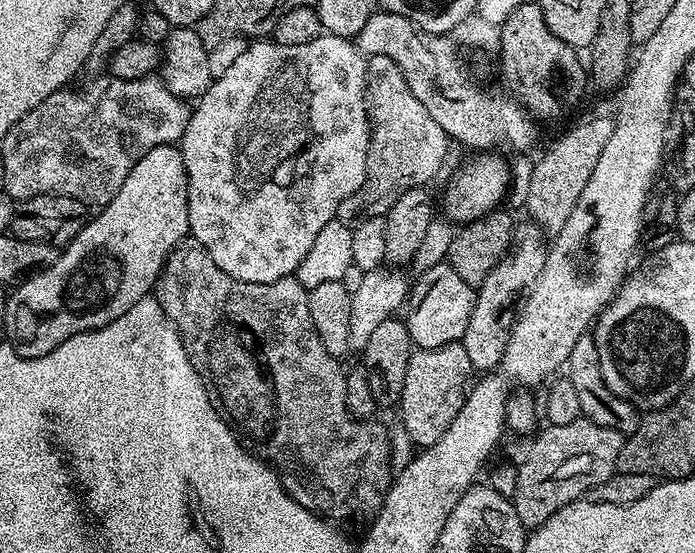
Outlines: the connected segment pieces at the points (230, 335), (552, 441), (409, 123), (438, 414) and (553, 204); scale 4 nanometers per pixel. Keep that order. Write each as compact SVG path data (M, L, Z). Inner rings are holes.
M184 242L172 249L164 261L164 268L156 279L154 295L162 310L172 320L172 323L180 329L180 337L184 343L186 354L190 358L190 366L194 366L196 374L200 376L208 391L208 397L212 399L212 405L216 411L235 426L245 437L249 436L257 444L259 455L278 473L284 481L284 488L306 510L316 513L321 518L327 518L332 522L348 520L351 516L364 516L379 512L384 495L388 493L388 485L394 479L393 469L388 469L388 432L382 425L376 424L375 419L355 420L348 413L346 406L346 375L345 369L340 369L341 361L329 354L326 346L322 346L322 338L318 338L318 330L314 330L314 318L310 318L310 302L308 301L308 289L296 281L295 275L278 278L278 282L263 284L262 282L242 282L238 278L230 278L226 270L218 270L214 266L214 258L201 244Z
M583 418L566 422L566 426L541 427L524 461L516 468L516 493L510 497L525 529L539 528L546 518L562 510L562 506L587 497L591 488L609 480L616 472L618 454L625 439L625 433Z
M370 56L366 63L366 103L370 121L366 178L362 186L358 186L350 198L343 200L336 211L336 219L351 229L370 218L387 216L390 206L394 206L394 202L398 202L406 190L431 185L431 180L439 174L448 156L450 145L450 138L442 126L438 126L438 122L430 118L430 110L426 110L426 106L422 106L422 102L410 94L410 86L406 86L402 70L398 70L390 58Z
M463 343L413 351L410 366L406 366L406 382L402 386L398 413L404 423L405 434L420 444L416 446L429 448L442 438L442 434L446 434L450 422L458 418L458 410L462 410L473 376L474 369Z
M604 116L574 125L569 132L562 133L533 166L532 177L528 180L528 212L533 222L545 232L545 237L556 236L562 226L566 226L566 218L570 218L586 182L590 182L594 166L598 166L602 149L606 147L606 142L610 142L612 125L613 121Z

